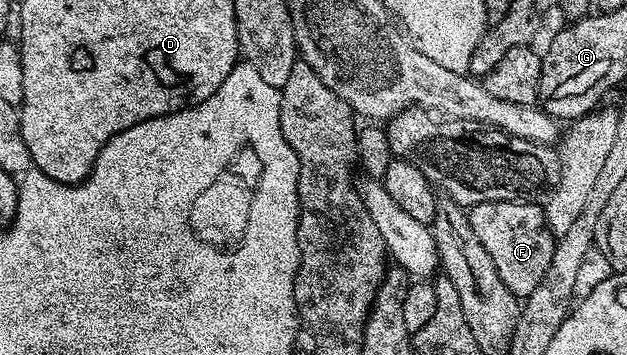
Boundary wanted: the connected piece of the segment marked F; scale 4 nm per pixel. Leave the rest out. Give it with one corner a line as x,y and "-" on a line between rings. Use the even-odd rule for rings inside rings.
484,201
469,208
472,233
476,235
476,241
484,249
484,253
491,258
491,263
496,267
496,273
500,275
500,281
508,285
513,295
525,297
544,281
544,273
548,273
548,265
552,265
552,253
556,236
550,231
546,223
546,212
534,201

